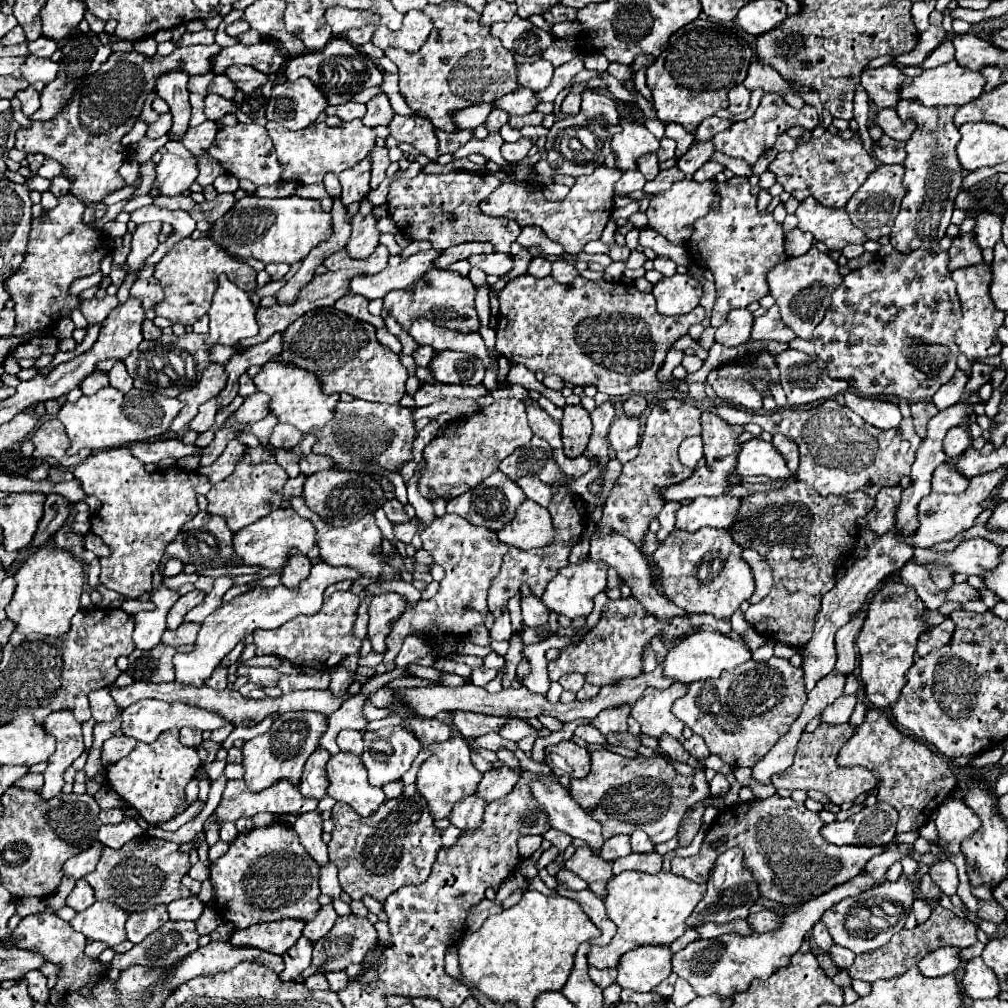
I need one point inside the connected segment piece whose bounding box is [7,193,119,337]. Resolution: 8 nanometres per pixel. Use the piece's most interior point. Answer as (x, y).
(61, 247)

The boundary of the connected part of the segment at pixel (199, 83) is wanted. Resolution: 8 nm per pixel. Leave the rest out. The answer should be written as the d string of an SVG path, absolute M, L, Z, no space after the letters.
M211 71L209 73L205 73L205 75L197 75L197 77L189 77L189 91L191 93L199 93L199 95L207 95L209 91L207 91L207 87L209 87L209 83L213 81L213 77L215 75L211 75Z

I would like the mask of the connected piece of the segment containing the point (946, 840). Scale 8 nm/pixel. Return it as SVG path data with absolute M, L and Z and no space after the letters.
M955 799L945 801L939 807L935 825L939 833L939 847L949 851L951 855L957 855L963 839L971 837L981 827L979 817L963 801Z

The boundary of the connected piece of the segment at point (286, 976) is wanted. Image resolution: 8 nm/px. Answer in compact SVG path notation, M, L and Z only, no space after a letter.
M301 937L285 955L285 969L281 971L281 979L283 981L293 981L301 975L303 969L307 969L311 965L311 951L313 951L313 941Z

